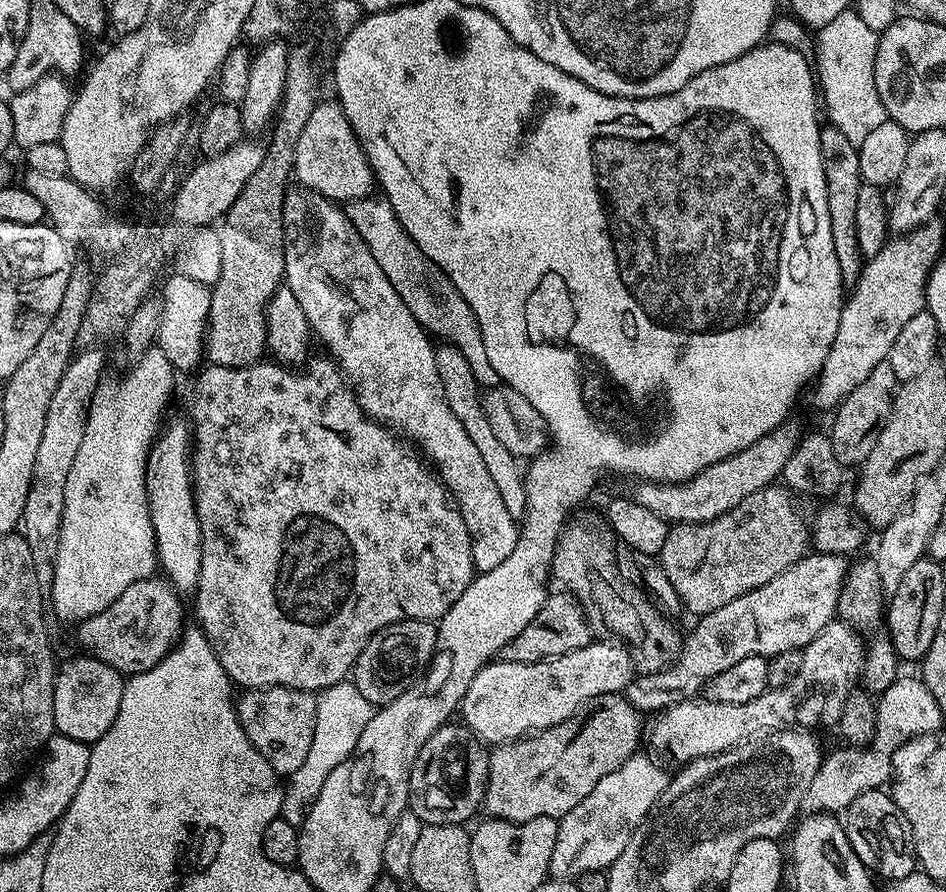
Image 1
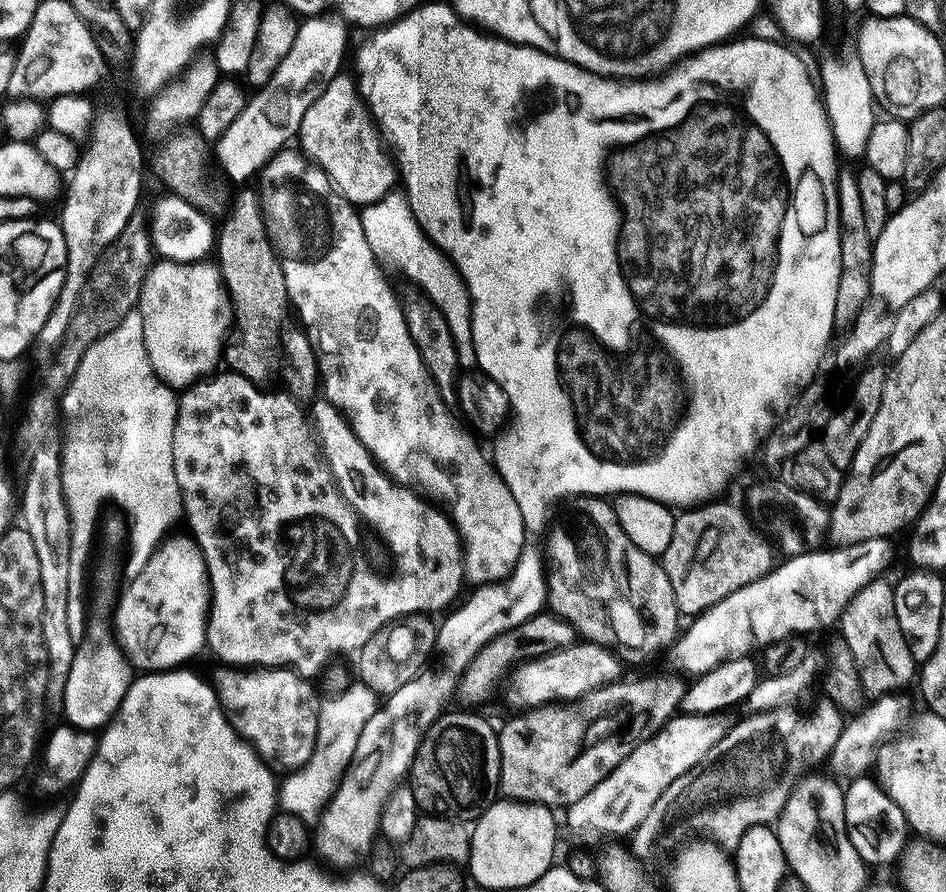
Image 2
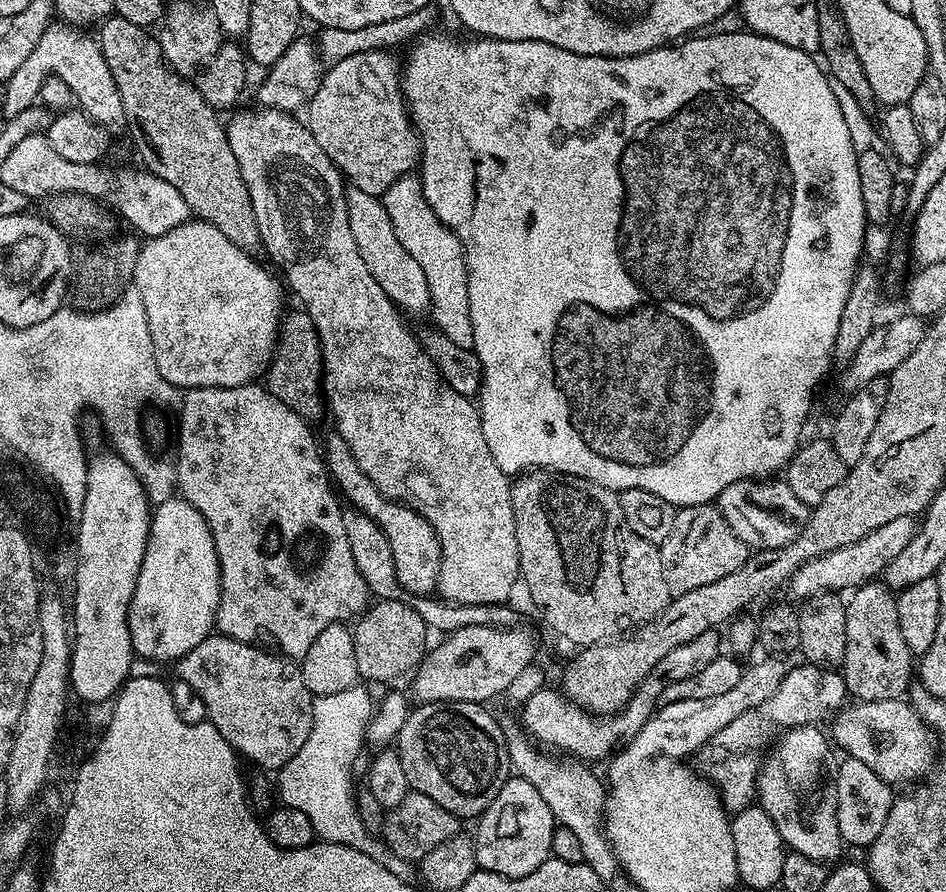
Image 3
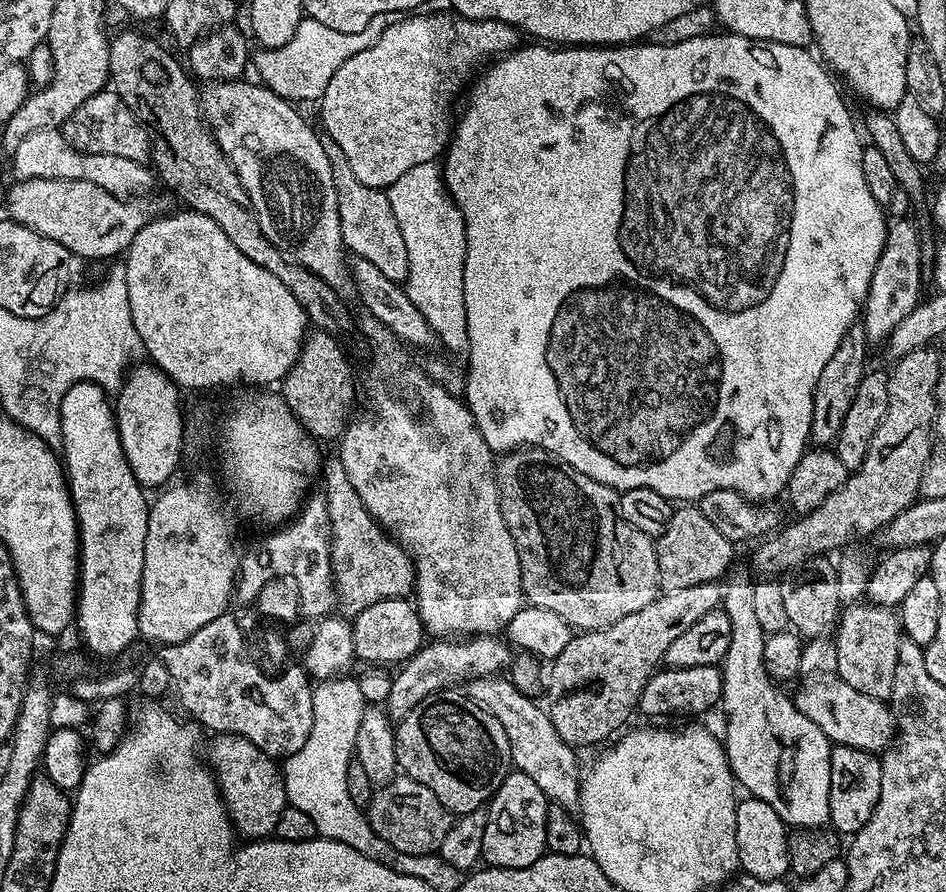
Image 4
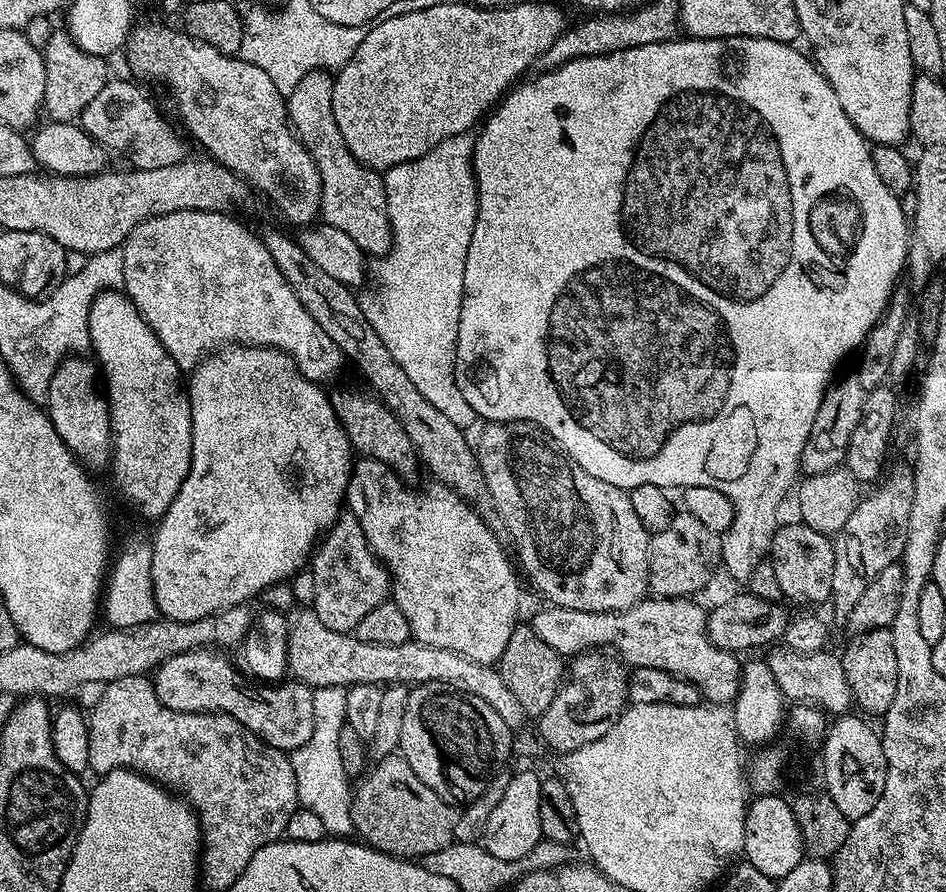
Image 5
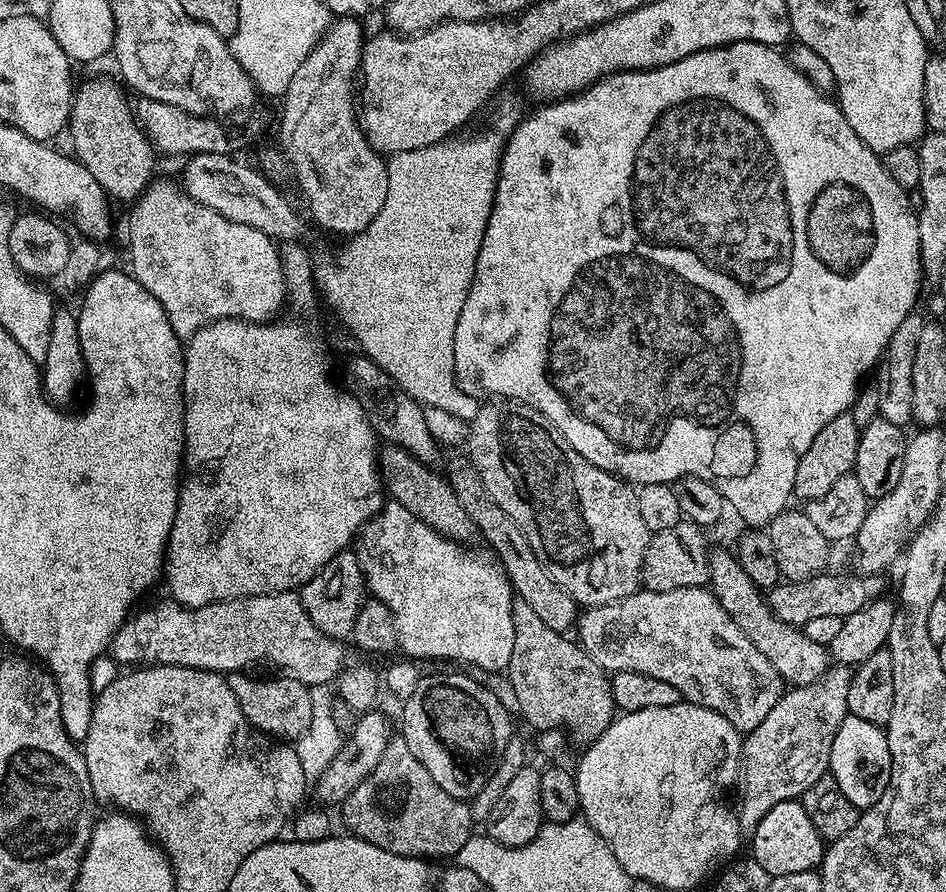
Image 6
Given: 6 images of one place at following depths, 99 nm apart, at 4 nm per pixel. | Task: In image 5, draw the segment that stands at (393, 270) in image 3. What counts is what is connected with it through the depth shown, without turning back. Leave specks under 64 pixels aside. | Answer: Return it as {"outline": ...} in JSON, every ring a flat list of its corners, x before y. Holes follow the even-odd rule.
{"outline":[[317,70,306,74,298,86,286,98,288,123,304,150,310,154,320,175,321,206,323,223,350,234,365,254,380,258,392,246,392,227,388,221,388,203,383,175,377,169,367,168,350,154,334,120,332,105,333,77,327,71]]}

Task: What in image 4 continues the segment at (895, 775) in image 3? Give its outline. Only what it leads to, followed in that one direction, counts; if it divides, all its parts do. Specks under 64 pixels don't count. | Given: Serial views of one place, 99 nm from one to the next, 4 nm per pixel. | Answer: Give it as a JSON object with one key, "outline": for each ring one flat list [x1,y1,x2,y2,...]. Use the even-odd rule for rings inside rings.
{"outline":[[838,678,829,679,829,684,808,684,800,693,795,693,796,708,826,734,833,745,854,746,858,750,866,750,880,754,895,741,898,735,896,717,891,707,878,698,870,698,870,694,861,694,854,686,846,686]]}

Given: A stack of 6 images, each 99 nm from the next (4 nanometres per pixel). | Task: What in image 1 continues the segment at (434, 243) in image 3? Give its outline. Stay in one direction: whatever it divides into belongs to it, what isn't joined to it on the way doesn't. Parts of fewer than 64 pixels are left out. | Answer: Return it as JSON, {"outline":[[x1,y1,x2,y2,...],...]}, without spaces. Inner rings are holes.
{"outline":[[383,198,372,199,347,201,348,221,356,227,356,232,366,242,370,254,374,254,378,266,382,266,394,290,400,293,404,304,411,309,414,318,425,330,432,334,437,332,438,335,444,336,440,338,447,343,456,345,456,349,466,358,466,362,470,362,470,370,477,382,485,389,501,387,500,375,496,373,494,366,490,366,490,358,486,355,486,342,482,342,482,330,478,326,474,310,455,290,449,291,449,296,445,298,444,305,440,308,439,302,432,297,431,290,423,284,426,261,416,248,416,243,408,237,406,230,400,225,390,202]]}

